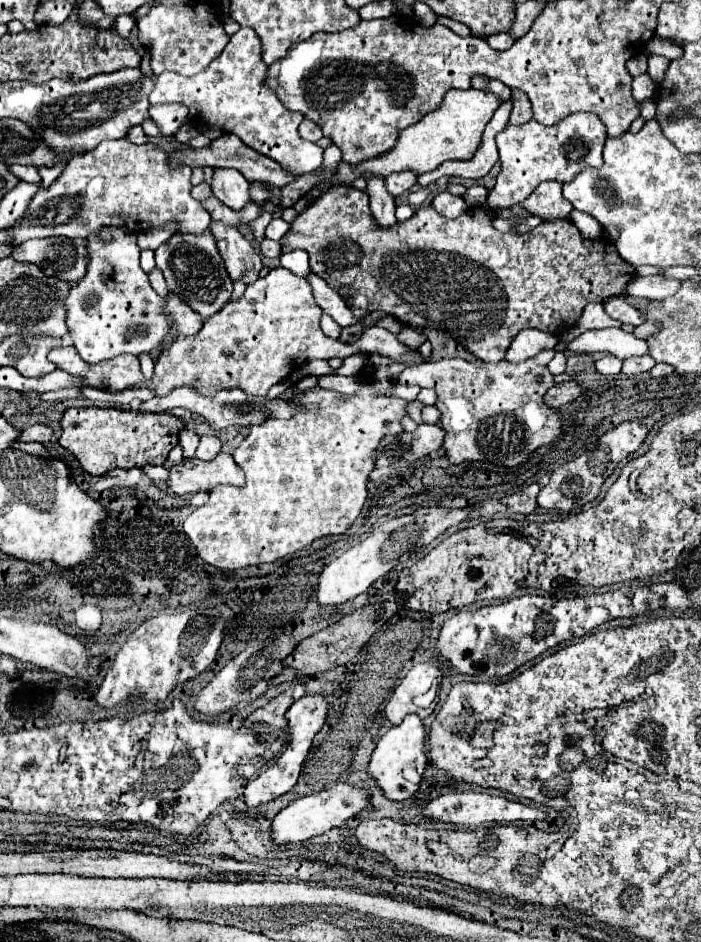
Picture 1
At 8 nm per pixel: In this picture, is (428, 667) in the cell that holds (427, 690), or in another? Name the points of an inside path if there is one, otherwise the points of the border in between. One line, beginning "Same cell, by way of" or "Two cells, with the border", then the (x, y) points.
Same cell, by way of (423, 677)

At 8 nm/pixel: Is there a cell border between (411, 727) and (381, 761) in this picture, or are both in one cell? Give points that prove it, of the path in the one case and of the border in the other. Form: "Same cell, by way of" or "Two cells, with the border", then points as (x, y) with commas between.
Same cell, by way of (393, 743)

